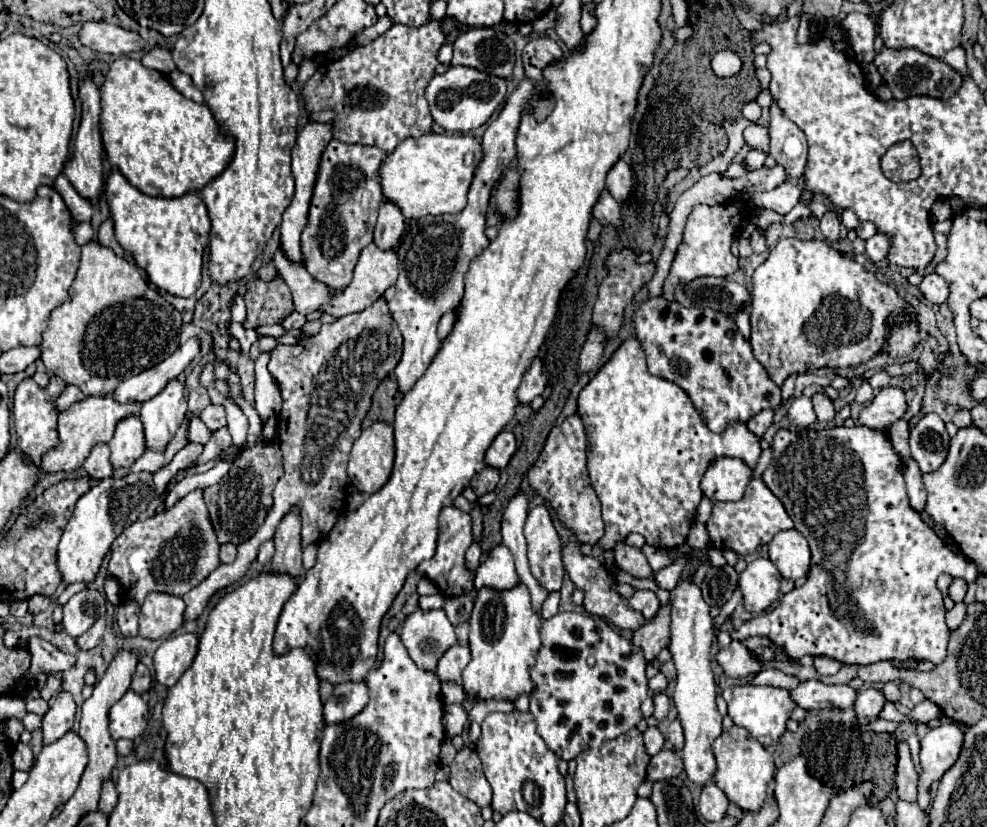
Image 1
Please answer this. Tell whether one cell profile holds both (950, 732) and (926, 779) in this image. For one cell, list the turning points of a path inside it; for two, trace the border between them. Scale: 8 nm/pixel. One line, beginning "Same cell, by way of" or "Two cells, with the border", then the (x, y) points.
Same cell, by way of (933, 754)

